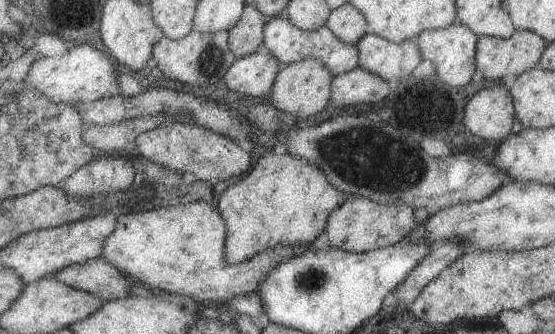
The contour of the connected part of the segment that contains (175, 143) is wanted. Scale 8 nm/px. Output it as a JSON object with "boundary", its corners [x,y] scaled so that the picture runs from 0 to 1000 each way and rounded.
{"boundary":[[[306,359],[283,380],[283,386],[263,392],[249,404],[245,434],[252,464],[270,476],[277,488],[297,494],[297,500],[303,500],[306,509],[323,506],[330,515],[335,515],[335,506],[342,503],[351,515],[355,530],[366,536],[373,536],[373,530],[398,530],[398,536],[409,536],[409,530],[438,524],[438,518],[452,512],[459,494],[456,476],[452,476],[452,458],[445,458],[441,446],[434,446],[413,407],[344,365],[323,368]]]}

